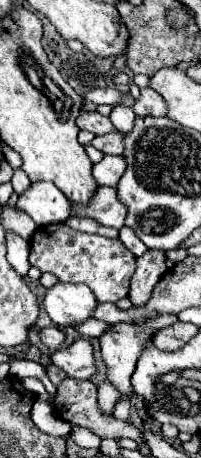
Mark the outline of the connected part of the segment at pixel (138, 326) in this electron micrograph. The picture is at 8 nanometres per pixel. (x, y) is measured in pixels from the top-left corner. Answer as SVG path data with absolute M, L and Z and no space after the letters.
M157 314L149 320L143 320L143 322L121 322L121 324L113 324L109 332L101 334L99 336L99 342L101 342L101 354L103 354L103 360L107 364L107 370L109 370L109 382L121 392L121 396L127 396L131 398L131 374L135 370L135 364L137 364L137 358L141 356L141 352L145 350L145 346L153 340L153 336L157 334L157 330L165 328L165 326L171 326L177 322L177 316L175 314Z

